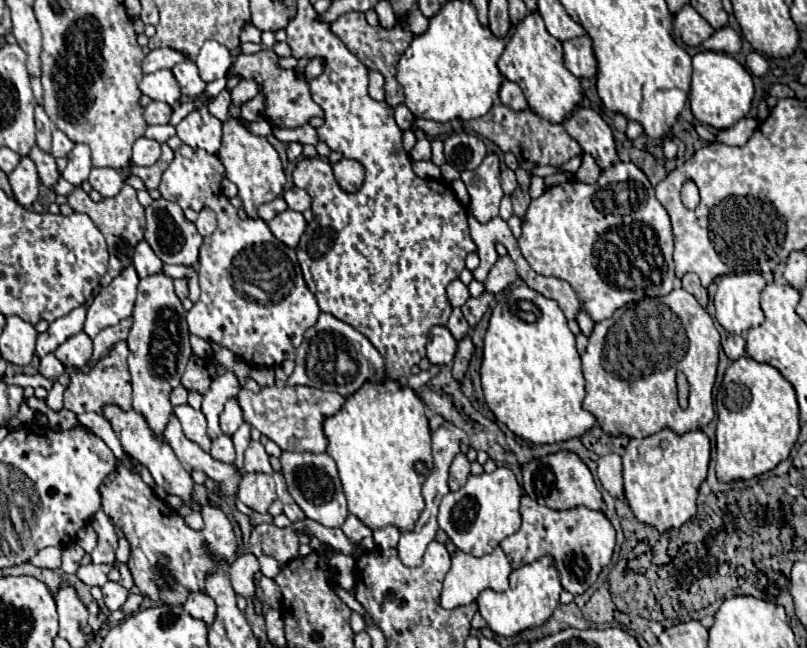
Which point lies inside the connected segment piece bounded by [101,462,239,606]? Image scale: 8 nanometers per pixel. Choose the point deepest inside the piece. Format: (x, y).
(168, 560)

